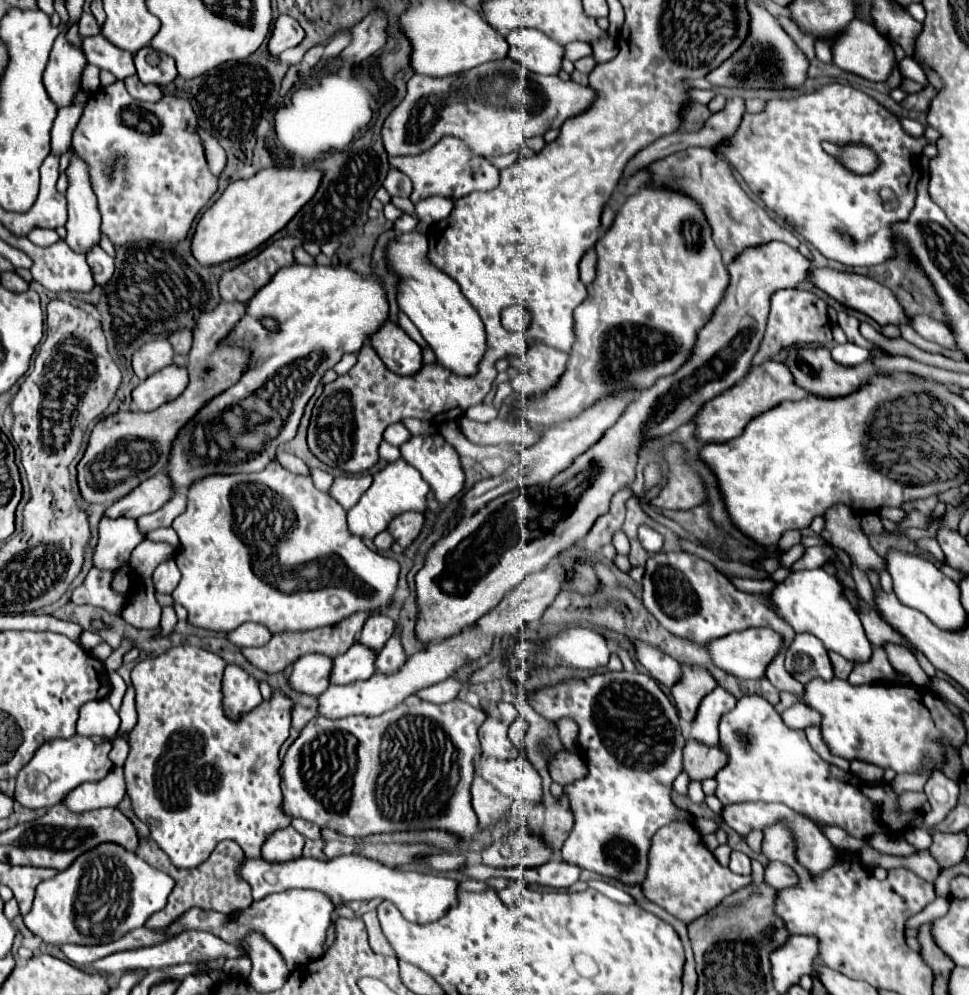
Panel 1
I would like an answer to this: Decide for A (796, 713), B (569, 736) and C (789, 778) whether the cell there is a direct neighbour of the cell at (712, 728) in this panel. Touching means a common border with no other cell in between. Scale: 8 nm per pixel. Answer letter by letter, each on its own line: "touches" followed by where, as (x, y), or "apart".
A: apart
B: apart
C: touches (720, 718)

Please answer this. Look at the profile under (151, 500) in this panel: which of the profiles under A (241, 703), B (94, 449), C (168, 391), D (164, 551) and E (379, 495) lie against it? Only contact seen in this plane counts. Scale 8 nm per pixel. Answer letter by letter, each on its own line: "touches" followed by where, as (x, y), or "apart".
A: apart
B: touches (136, 487)
C: apart
D: apart
E: apart

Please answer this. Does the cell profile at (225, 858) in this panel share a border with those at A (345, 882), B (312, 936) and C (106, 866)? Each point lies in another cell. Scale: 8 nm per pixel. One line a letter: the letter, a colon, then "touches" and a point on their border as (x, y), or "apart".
A: touches (241, 878)
B: touches (208, 910)
C: touches (166, 873)

